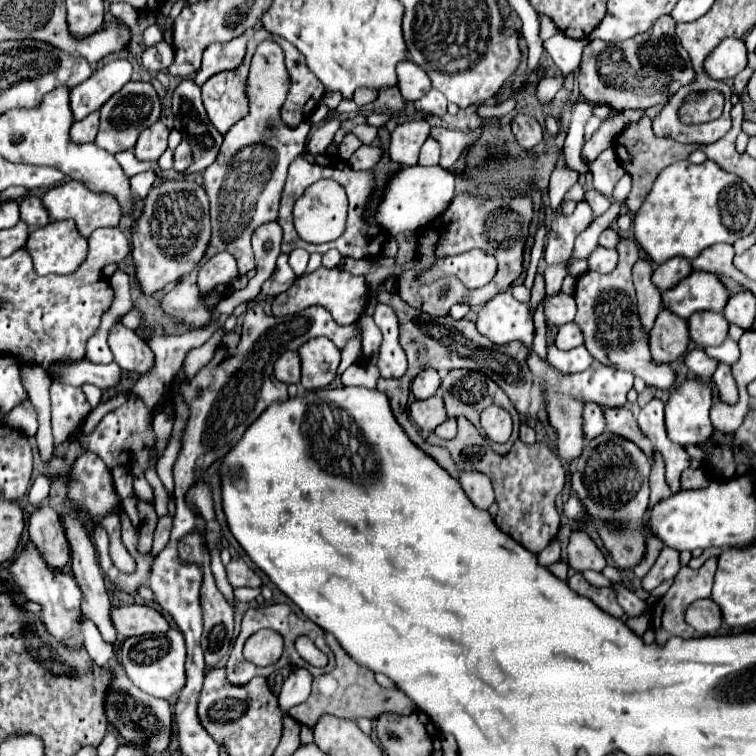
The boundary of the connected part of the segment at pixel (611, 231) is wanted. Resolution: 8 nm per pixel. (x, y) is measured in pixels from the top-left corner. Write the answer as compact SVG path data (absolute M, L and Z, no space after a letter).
M608 227L606 231L602 231L598 245L602 245L602 247L614 247L616 241L618 241L618 231L614 227Z

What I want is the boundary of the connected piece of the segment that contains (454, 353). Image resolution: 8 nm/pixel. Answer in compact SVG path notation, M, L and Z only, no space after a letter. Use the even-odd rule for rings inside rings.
M382 289L382 293L378 295L380 303L390 305L398 319L400 319L400 345L406 351L408 357L408 371L404 377L400 379L378 379L378 389L382 393L388 395L390 399L390 407L392 413L396 417L396 421L402 425L402 429L406 431L406 435L422 449L426 451L430 457L434 457L438 461L438 465L442 465L452 477L456 477L456 465L450 457L450 453L442 447L432 447L428 445L420 435L416 425L410 421L408 413L406 413L406 399L408 399L408 385L410 381L426 367L436 369L436 371L450 371L450 369L474 369L480 371L484 375L488 375L494 383L498 383L498 387L502 387L502 391L510 397L510 401L514 403L514 407L518 409L518 413L528 419L528 407L530 407L530 391L532 391L532 373L526 367L526 357L530 355L530 349L526 349L520 341L510 341L510 345L494 345L488 337L482 337L474 325L474 321L470 319L452 319L450 315L446 317L430 317L414 307L410 307L408 303L404 303L400 299L400 295L388 293L386 289Z

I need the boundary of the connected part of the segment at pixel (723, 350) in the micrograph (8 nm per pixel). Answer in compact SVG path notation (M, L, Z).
M730 337L722 345L718 345L718 347L706 347L706 353L710 357L722 361L722 363L728 363L728 365L732 365L738 359L738 355L740 355L738 343L734 339L730 339Z

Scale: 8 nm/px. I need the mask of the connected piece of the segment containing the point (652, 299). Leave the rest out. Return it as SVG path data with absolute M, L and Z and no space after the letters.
M646 259L636 261L634 265L634 287L638 295L638 319L642 323L642 331L648 333L662 311L662 299L658 287L652 283L652 267Z

